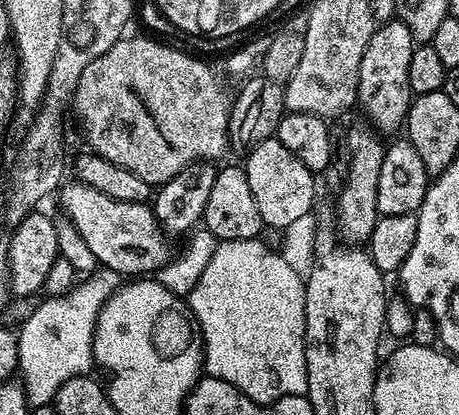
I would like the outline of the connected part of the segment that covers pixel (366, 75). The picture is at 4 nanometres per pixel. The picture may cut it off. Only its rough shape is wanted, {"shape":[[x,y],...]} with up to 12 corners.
{"shape":[[397,19],[364,47],[358,100],[379,134],[406,124],[416,42]]}

